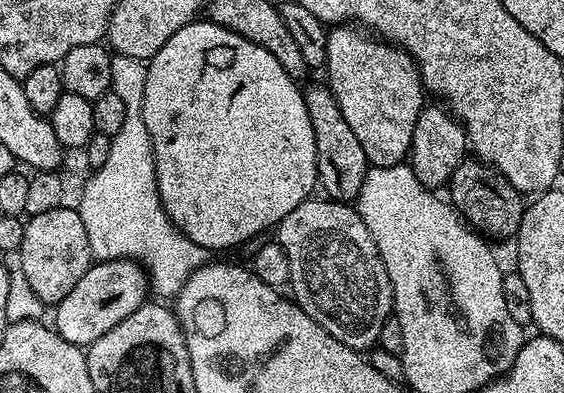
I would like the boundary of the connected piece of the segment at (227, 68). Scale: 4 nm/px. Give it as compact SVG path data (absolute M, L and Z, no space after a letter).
M205 18L195 19L185 24L155 56L150 57L146 64L146 81L144 82L144 102L142 103L142 117L144 126L148 126L148 138L152 138L152 154L154 155L154 169L156 170L156 186L160 194L162 209L168 218L194 244L201 248L234 248L261 232L277 229L278 224L300 206L300 202L311 199L313 188L318 184L318 167L316 166L316 138L312 134L312 122L308 118L308 106L302 97L303 89L289 76L272 58L272 54L264 46L256 46L248 38L236 34L232 30L212 24Z

